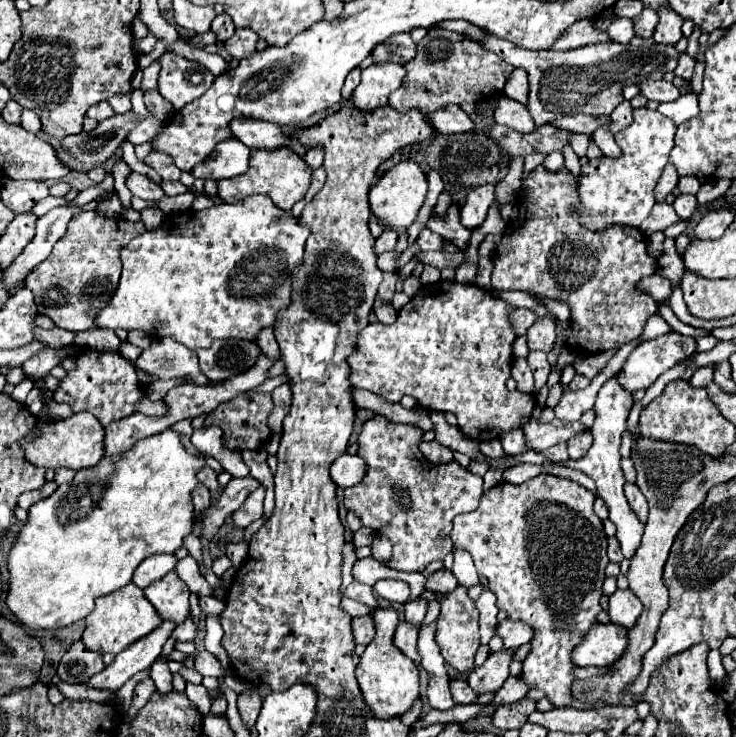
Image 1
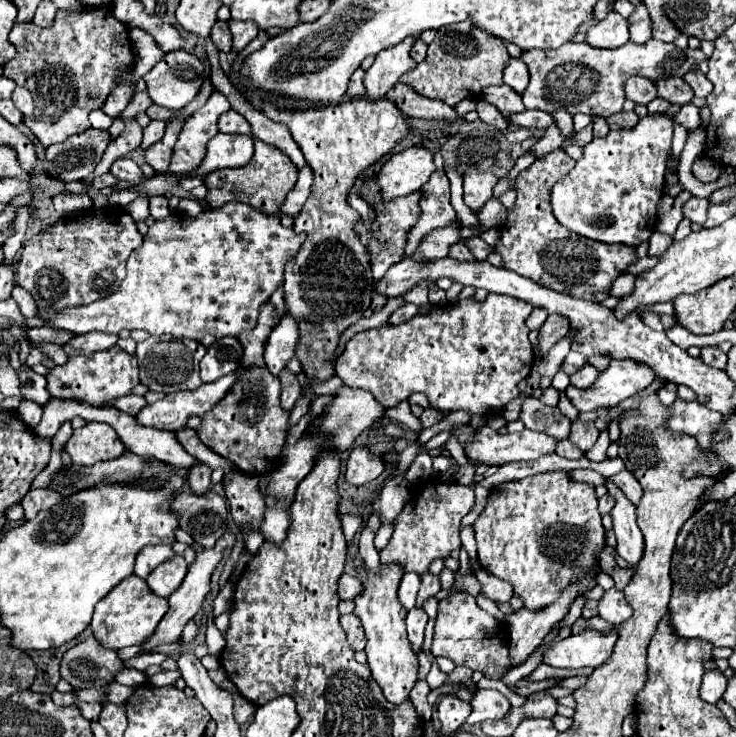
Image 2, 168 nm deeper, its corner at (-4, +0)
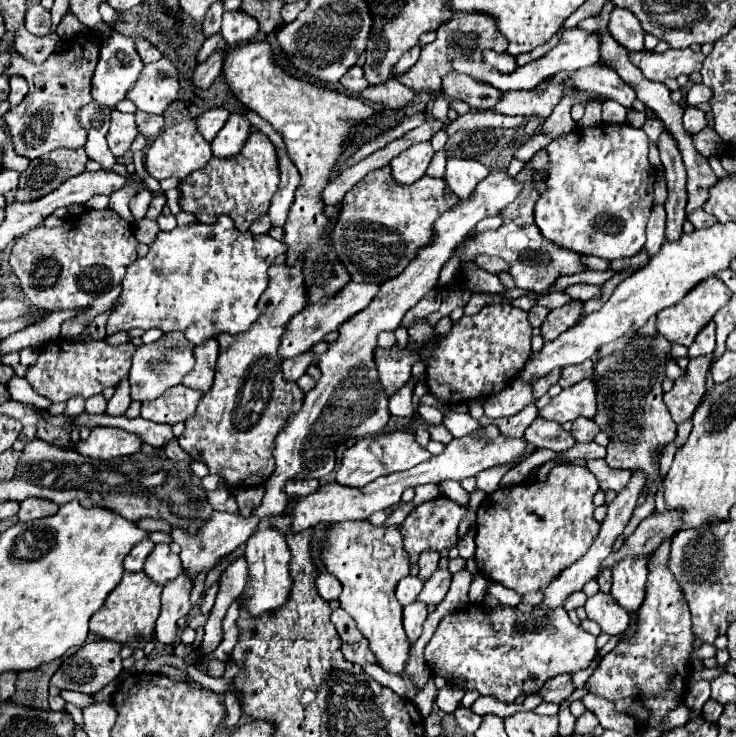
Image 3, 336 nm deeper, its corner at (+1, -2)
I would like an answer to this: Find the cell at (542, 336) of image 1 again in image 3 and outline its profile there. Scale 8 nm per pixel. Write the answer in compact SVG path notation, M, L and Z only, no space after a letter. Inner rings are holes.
M572 301L570 305L564 305L560 309L552 309L544 321L544 325L540 327L540 335L544 341L552 341L556 339L560 333L568 331L570 327L576 325L576 319L580 315L580 301Z

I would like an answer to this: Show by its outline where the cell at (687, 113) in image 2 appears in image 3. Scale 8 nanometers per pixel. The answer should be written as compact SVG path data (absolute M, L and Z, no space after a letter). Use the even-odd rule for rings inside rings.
M688 107L688 109L684 111L682 123L684 123L684 129L686 129L690 135L698 133L698 131L700 131L700 129L706 125L704 111L700 111L700 109L696 109L696 107Z

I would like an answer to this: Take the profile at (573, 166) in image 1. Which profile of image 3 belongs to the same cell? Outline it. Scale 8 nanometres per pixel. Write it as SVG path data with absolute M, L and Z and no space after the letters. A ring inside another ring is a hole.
M456 73L456 75L444 75L444 91L448 97L466 101L472 109L492 109L500 103L502 91L488 85L478 83L476 79Z

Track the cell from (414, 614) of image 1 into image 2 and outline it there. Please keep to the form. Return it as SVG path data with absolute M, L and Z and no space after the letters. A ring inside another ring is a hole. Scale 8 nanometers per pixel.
M423 573L423 575L421 575L421 589L419 589L419 597L417 597L417 607L421 607L423 601L429 599L429 597L433 597L439 589L441 589L439 575Z

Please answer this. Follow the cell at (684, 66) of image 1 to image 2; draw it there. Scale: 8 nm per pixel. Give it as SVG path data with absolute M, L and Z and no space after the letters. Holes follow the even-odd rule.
M699 69L689 71L689 73L685 75L685 81L693 87L695 97L707 97L707 95L711 93L711 89L713 89L713 85L707 81L707 77L705 77Z

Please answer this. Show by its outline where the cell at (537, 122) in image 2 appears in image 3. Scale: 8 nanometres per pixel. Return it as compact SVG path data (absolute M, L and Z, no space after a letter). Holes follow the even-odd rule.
M476 111L468 115L460 115L456 121L450 123L448 135L454 135L456 131L472 131L472 129L516 129L526 125L526 117L510 117L510 115L500 115L496 111Z

